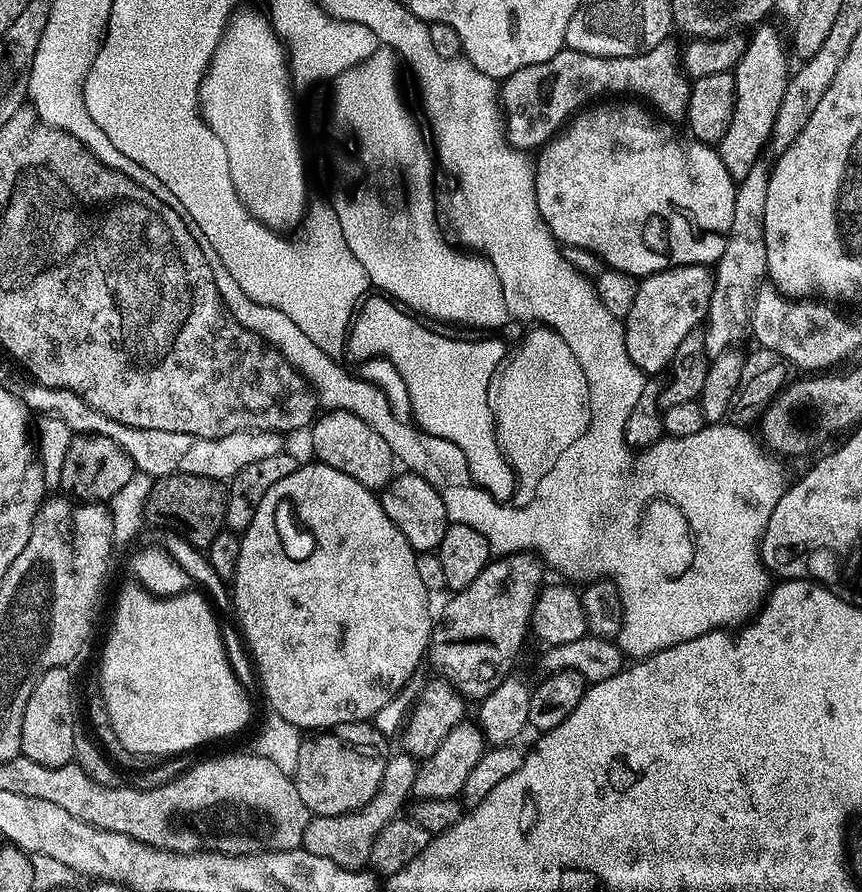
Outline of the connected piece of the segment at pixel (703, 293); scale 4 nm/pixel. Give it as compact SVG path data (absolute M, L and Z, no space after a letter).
M683 264L643 277L637 283L634 306L630 306L630 314L622 320L626 354L630 354L630 362L634 362L634 366L646 374L660 374L671 365L674 350L678 350L682 338L697 331L705 323L713 279L711 267Z

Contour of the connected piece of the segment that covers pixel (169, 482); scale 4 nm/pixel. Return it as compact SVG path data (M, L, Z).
M198 474L157 476L152 482L146 516L149 521L157 520L165 529L180 533L195 548L207 550L210 542L225 531L227 501L225 485L219 480L202 478Z

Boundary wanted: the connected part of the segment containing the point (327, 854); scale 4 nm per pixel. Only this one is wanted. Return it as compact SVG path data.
M403 750L397 751L397 756L389 755L388 765L376 793L356 811L337 816L312 816L305 826L302 847L310 854L318 854L318 858L330 858L330 862L334 862L339 868L363 869L368 864L372 843L382 826L397 819L399 812L396 811L404 799L412 796L417 767L417 761Z

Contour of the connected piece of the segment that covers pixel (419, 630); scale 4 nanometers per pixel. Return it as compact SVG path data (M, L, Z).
M319 462L311 463L301 463L294 470L294 474L286 474L286 478L282 478L282 482L274 482L274 486L270 486L270 490L266 490L262 503L258 506L258 514L254 514L254 522L250 522L248 529L240 536L240 553L238 554L238 562L236 563L236 579L230 588L230 600L231 603L236 603L236 616L240 619L238 628L242 633L243 639L246 641L246 648L250 653L251 663L258 673L258 680L260 676L260 684L264 687L264 696L268 699L269 706L272 707L269 709L275 715L286 718L286 722L290 722L298 729L332 730L336 728L334 727L335 724L356 724L359 720L371 721L378 714L378 710L382 710L382 706L386 706L386 702L397 699L401 695L400 691L403 690L404 683L415 674L416 667L422 664L422 661L425 659L428 641L432 638L434 616L428 613L430 593L426 590L426 586L422 586L422 578L418 575L418 566L416 565L418 554L410 546L410 542L406 542L406 534L402 534L402 530L398 530L398 526L394 526L394 522L390 522L390 518L386 518L386 510L382 510L379 495L373 489L362 486L362 482L354 482L354 478L350 478L350 474L342 474L342 470L334 470L334 466L326 466Z

